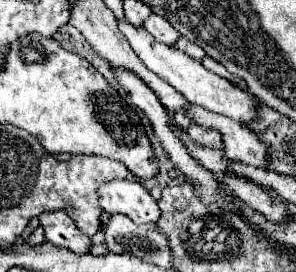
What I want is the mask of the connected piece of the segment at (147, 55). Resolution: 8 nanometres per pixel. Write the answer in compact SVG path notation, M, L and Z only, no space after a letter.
M120 18L118 26L120 26L120 32L126 36L126 40L130 42L132 50L136 52L136 56L144 62L144 66L148 70L152 70L154 74L158 74L162 80L166 80L176 90L180 90L188 98L188 102L198 104L198 106L202 106L202 108L206 108L210 112L224 114L224 116L228 116L228 118L232 118L236 122L242 122L242 124L246 124L248 120L254 120L258 116L254 96L240 90L232 82L216 76L214 72L206 70L202 66L202 62L190 58L188 54L184 54L176 46L166 46L166 44L156 42L152 36L148 36L148 30L142 30L142 26L132 26L126 18Z

